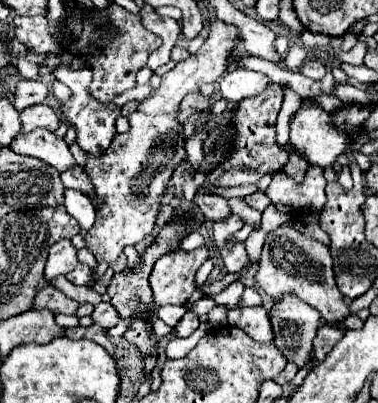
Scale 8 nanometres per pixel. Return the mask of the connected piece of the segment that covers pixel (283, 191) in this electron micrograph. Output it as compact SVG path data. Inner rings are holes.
M309 167L303 183L295 183L293 177L279 171L273 175L265 195L271 199L271 203L283 203L287 207L291 203L301 203L301 215L319 217L325 207L325 185L327 181L321 167Z

